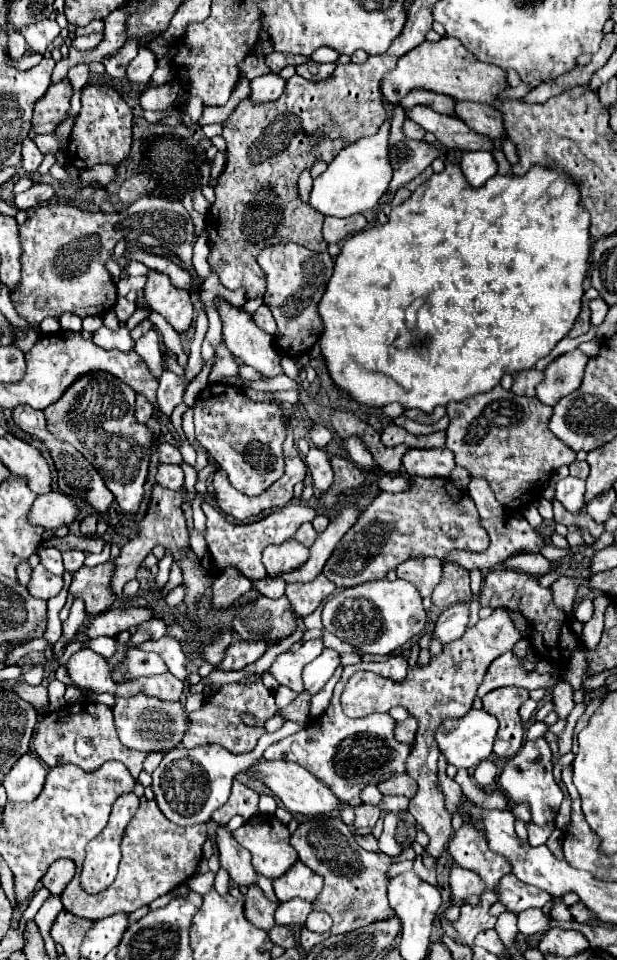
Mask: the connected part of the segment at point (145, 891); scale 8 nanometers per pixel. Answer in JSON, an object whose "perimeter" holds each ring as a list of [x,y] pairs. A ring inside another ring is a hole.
{"perimeter":[[[156,801],[140,803],[138,811],[134,813],[132,821],[124,831],[124,839],[120,845],[122,861],[114,885],[110,885],[110,889],[106,889],[100,895],[88,895],[80,889],[78,875],[74,873],[72,881],[60,895],[62,905],[76,917],[84,917],[90,921],[106,919],[116,913],[132,913],[152,903],[154,899],[174,891],[178,885],[194,877],[198,863],[202,859],[204,841],[206,841],[206,823],[192,827],[178,827],[160,813]]]}

